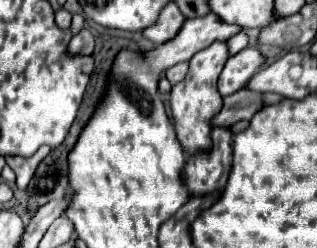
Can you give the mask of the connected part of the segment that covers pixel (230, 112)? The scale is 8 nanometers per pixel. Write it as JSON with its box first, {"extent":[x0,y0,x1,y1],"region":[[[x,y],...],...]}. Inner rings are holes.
{"extent":[212,88,264,128],"region":[[[242,88],[232,96],[224,98],[224,108],[212,120],[212,128],[216,126],[232,126],[238,120],[250,120],[258,110],[264,108],[264,96],[260,92],[252,92],[250,88]]]}

